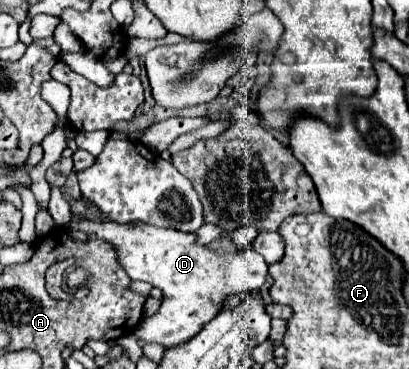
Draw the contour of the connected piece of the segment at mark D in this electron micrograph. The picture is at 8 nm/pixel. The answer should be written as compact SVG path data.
M83 220L83 222L71 222L69 232L77 240L89 240L89 238L99 238L105 242L111 242L119 254L119 262L125 268L125 272L133 280L143 280L143 282L155 282L161 292L171 292L171 298L163 298L163 304L153 316L145 316L139 326L133 330L133 336L139 342L145 344L161 344L163 348L175 348L185 342L189 342L193 336L199 334L199 330L213 320L219 310L221 302L229 294L237 292L251 292L259 290L267 282L267 264L265 260L255 252L255 250L239 250L239 254L215 254L207 250L207 246L197 246L195 236L171 228L157 228L149 224L137 224L137 226L125 226L125 224L115 224L115 222L99 222L99 220Z

